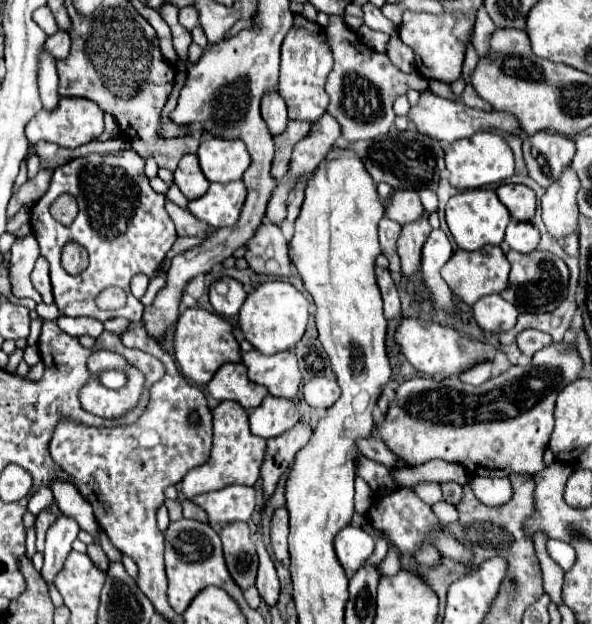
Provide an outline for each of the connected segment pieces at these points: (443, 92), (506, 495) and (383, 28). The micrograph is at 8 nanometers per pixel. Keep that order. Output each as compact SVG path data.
M437 80L428 81L428 87L434 94L451 101L456 101L458 98L456 98L454 93L451 93L452 90L450 90L450 86L447 85L448 84L438 82Z
M496 476L496 478L474 478L470 480L470 486L480 498L480 502L488 506L502 506L510 502L512 498L512 484L506 476Z
M366 2L366 4L362 6L362 12L364 12L366 24L368 24L372 30L380 30L380 32L384 32L384 34L388 34L388 36L396 34L396 26L382 14L382 10L376 8L374 4Z

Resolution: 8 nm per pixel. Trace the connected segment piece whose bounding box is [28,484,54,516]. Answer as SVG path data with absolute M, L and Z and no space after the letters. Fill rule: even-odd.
M42 484L42 486L34 492L34 496L30 498L30 502L28 502L28 512L32 512L32 514L36 516L40 510L48 508L48 506L52 504L52 500L54 500L52 490L50 490L48 486L44 486L44 484Z

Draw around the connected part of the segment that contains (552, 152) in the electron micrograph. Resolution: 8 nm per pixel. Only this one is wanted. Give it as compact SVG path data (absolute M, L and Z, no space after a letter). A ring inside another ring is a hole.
M536 132L526 138L522 148L528 176L544 188L554 184L576 156L576 146L572 140L546 132Z

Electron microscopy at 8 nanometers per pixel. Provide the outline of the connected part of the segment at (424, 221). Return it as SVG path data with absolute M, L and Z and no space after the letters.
M428 216L420 218L420 222L412 222L412 224L404 224L400 238L398 238L398 256L402 260L402 274L404 276L412 276L420 270L420 262L422 262L422 246L424 240L430 234L430 224L428 224Z

